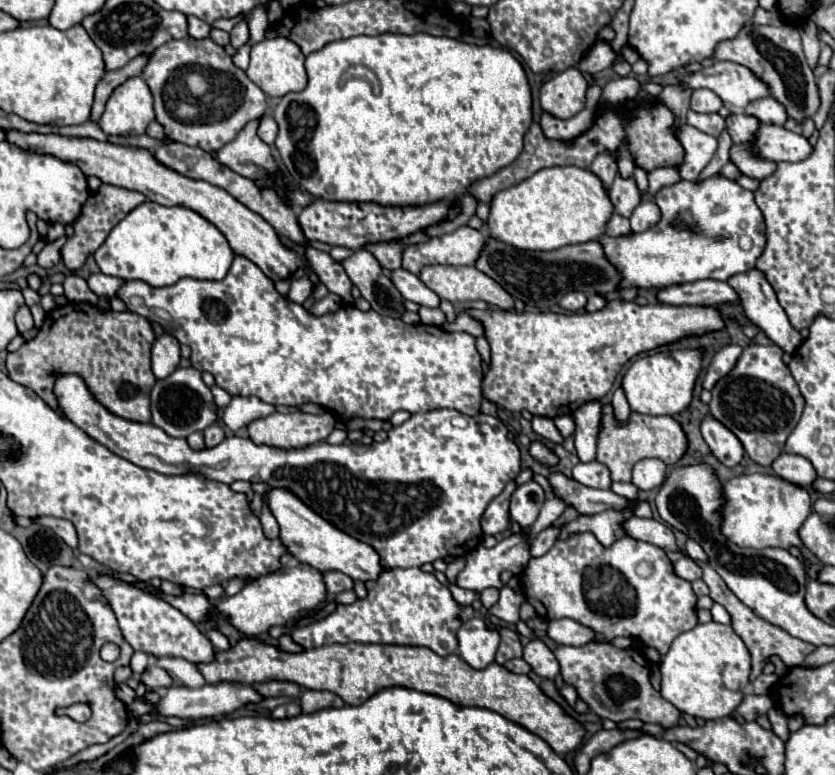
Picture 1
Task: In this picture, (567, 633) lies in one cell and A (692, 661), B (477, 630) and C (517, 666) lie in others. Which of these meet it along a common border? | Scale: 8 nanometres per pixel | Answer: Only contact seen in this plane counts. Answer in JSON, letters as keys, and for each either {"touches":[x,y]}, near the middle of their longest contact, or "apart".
{"A":"apart","B":"apart","C":"apart"}

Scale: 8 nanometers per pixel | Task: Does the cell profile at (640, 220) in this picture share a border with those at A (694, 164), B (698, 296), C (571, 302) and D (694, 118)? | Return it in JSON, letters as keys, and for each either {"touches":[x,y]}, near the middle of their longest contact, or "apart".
{"A":"apart","B":"apart","C":"apart","D":"apart"}

